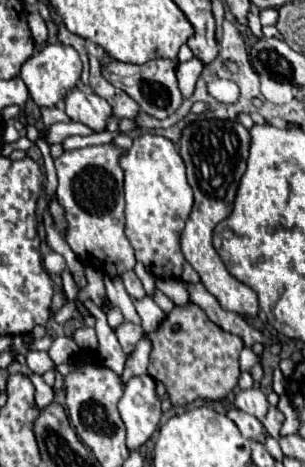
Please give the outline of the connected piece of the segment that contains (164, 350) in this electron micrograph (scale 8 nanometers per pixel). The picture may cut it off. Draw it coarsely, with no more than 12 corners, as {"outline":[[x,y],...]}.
{"outline":[[196,304],[152,332],[148,374],[174,406],[220,400],[238,336]]}

